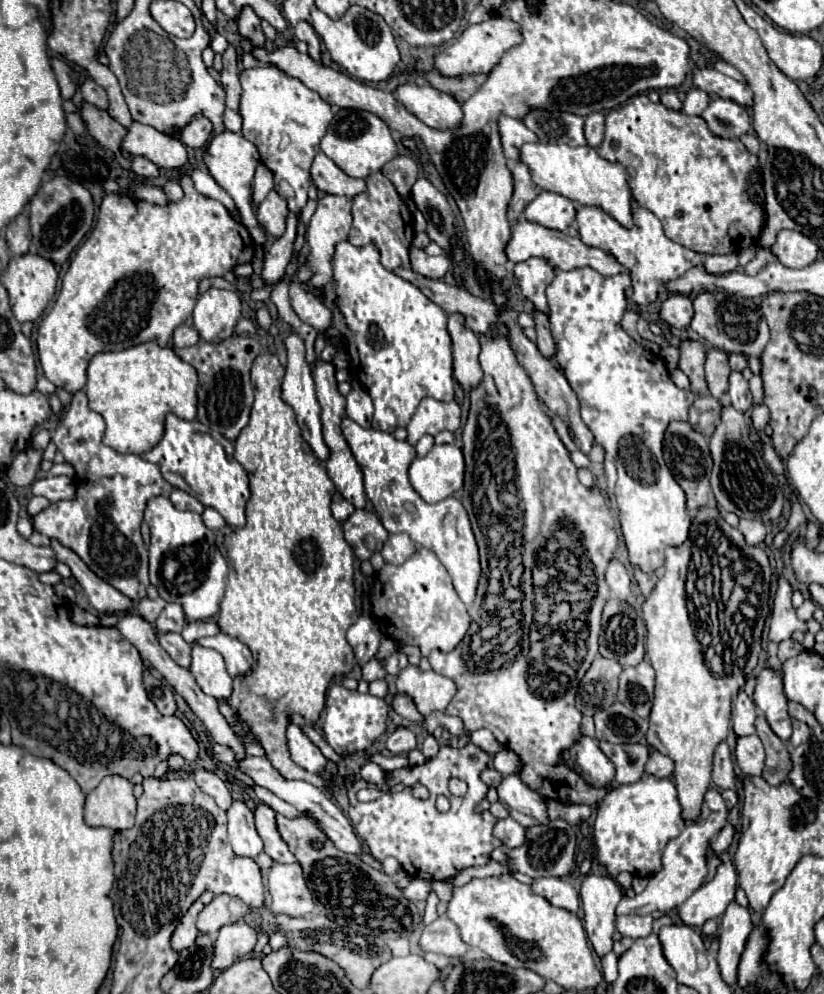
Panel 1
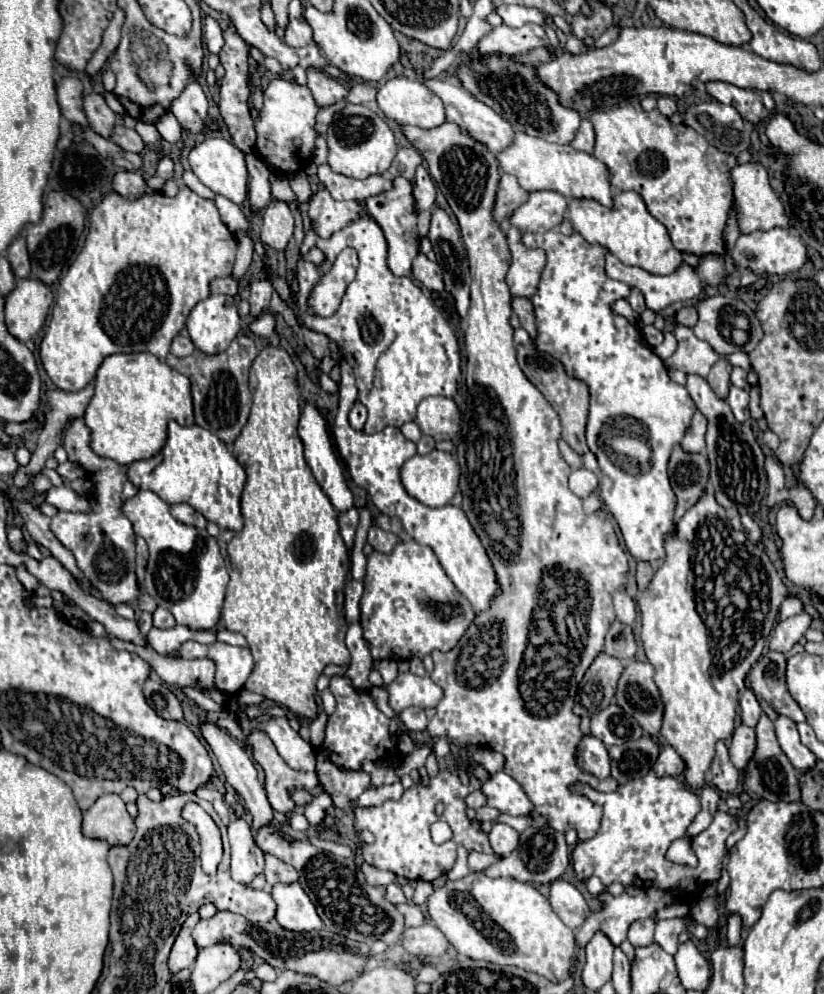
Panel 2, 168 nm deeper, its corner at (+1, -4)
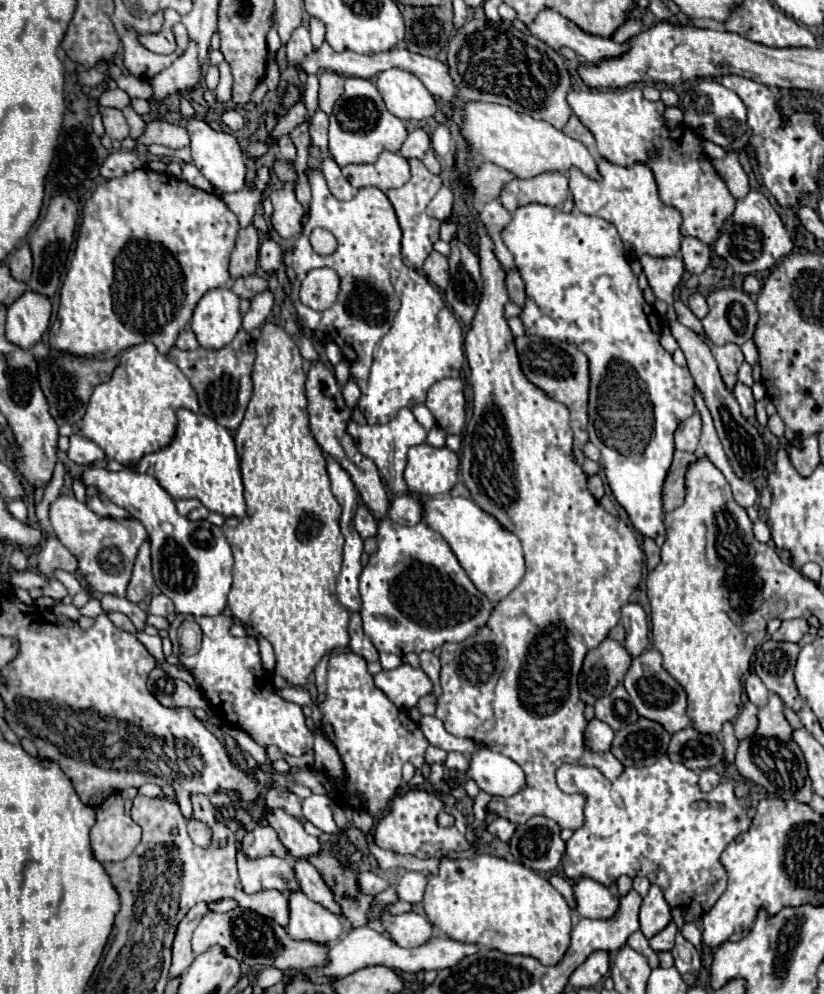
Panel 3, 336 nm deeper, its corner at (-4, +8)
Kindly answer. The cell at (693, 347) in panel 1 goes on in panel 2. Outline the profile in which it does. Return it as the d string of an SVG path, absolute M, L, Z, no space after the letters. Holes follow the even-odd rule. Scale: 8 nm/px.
M678 324L674 328L674 336L678 340L678 350L664 360L668 368L678 368L686 374L698 374L698 376L708 376L712 364L720 358L710 344L704 340L696 338L692 328Z

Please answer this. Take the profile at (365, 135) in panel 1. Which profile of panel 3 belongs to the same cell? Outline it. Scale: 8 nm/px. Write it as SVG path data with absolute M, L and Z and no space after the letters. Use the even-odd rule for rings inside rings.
M345 78L345 94L335 102L329 116L329 152L333 160L341 168L347 164L373 164L383 150L399 152L405 138L407 128L385 108L375 84L365 78Z

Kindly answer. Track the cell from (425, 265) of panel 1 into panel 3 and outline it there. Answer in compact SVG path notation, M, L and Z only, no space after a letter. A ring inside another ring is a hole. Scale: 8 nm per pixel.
M431 252L423 264L423 272L427 274L427 278L437 284L441 290L447 288L449 282L449 274L447 274L447 258L441 256L439 252Z

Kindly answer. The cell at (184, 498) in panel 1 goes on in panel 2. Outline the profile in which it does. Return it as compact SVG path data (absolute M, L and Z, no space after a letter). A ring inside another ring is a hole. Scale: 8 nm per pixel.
M174 504L174 506L170 506L170 512L182 524L190 524L190 526L194 526L198 530L206 528L206 518L188 504Z

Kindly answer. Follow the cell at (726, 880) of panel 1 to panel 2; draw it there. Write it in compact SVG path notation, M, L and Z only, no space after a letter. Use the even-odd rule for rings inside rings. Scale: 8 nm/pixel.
M672 918L672 920L660 920L656 924L656 934L654 934L654 942L658 946L662 946L668 954L676 954L678 948L678 934L686 932L688 918Z

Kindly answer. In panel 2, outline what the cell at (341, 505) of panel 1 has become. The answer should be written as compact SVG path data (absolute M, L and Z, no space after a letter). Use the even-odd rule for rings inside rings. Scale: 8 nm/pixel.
M350 508L350 512L342 512L342 516L338 516L338 524L340 524L340 532L348 550L352 550L356 526L358 526L358 510Z

